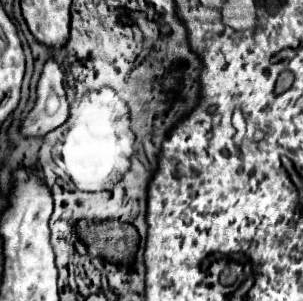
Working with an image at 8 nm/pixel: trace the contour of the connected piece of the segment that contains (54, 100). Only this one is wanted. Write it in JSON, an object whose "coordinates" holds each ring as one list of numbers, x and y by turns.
{"coordinates":[[50,58,38,82,36,106,22,122,24,136,44,136,68,118,68,102,62,86,62,76,64,74,58,62]]}

